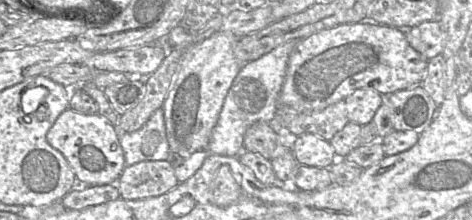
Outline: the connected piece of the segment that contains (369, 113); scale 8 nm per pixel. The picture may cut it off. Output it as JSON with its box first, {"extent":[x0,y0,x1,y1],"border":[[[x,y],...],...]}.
{"extent":[344,88,385,126],"border":[[[361,88],[344,101],[349,121],[363,126],[373,120],[379,107],[385,103],[385,96],[373,88]]]}

